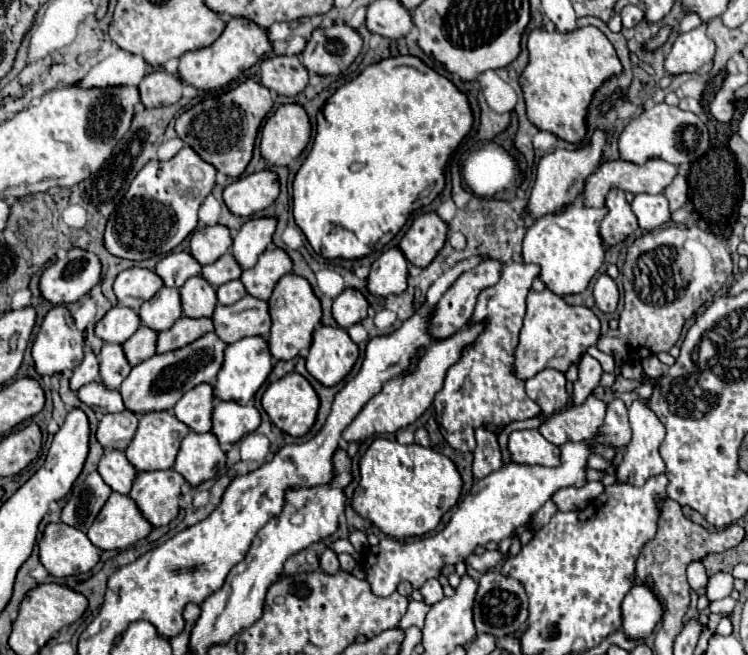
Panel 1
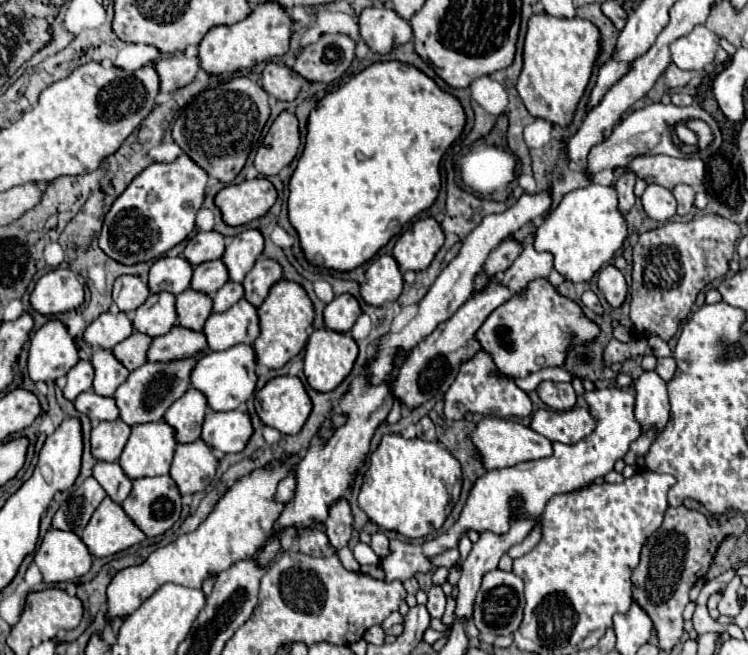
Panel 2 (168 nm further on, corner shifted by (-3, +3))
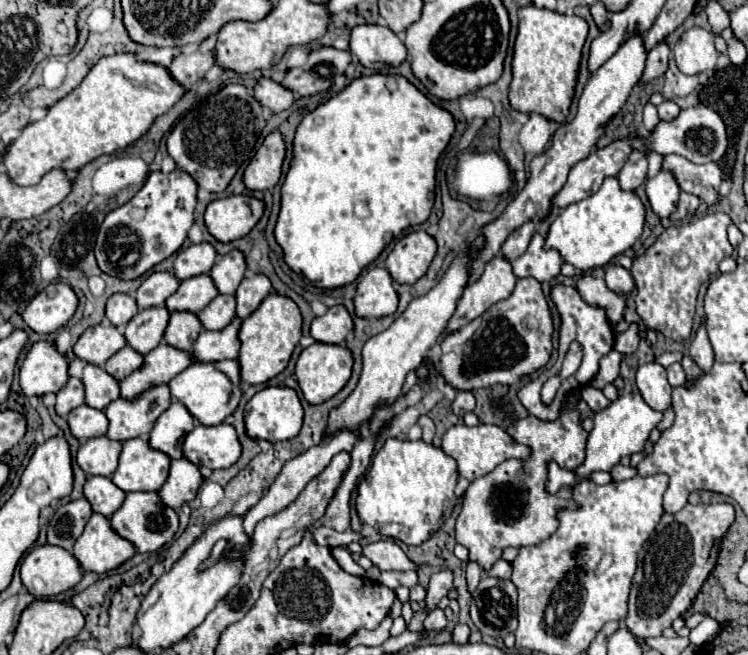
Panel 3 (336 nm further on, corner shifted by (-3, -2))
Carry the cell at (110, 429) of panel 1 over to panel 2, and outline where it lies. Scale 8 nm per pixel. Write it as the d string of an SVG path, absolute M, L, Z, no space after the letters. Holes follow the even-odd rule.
M117 419L117 421L99 421L97 427L91 431L91 453L95 459L101 461L117 461L127 439L131 427Z

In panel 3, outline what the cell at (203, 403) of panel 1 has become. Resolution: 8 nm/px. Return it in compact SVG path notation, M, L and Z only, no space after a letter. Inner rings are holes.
M175 400L155 420L153 430L149 432L149 448L159 450L159 452L167 454L169 458L177 460L183 456L179 452L179 448L181 448L179 440L183 436L187 436L187 432L191 432L191 428L195 428L195 420L191 420L191 414L187 412L187 408L183 408L183 404L179 404Z

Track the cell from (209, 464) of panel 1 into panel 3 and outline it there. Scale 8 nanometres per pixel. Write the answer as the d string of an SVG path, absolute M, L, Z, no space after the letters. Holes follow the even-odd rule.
M173 460L169 478L159 490L159 498L165 506L179 510L181 504L191 502L203 482L203 476L195 464L187 464L187 460Z

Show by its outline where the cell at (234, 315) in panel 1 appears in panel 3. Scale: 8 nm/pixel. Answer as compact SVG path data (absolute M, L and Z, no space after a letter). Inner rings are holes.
M235 318L227 328L219 332L207 332L201 330L199 338L193 342L193 362L219 362L219 360L235 360L239 352L239 340L237 340L237 330L239 330L241 320Z

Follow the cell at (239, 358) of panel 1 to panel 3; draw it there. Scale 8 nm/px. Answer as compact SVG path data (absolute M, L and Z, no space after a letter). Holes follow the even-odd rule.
M221 360L219 364L191 364L169 382L171 396L177 398L189 414L203 426L217 426L225 422L241 400L239 364L237 360Z

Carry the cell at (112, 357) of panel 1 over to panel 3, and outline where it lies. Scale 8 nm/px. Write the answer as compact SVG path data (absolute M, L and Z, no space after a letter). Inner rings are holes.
M87 364L81 382L85 386L85 402L91 408L105 410L113 400L119 398L119 382L113 376L107 376L101 366Z

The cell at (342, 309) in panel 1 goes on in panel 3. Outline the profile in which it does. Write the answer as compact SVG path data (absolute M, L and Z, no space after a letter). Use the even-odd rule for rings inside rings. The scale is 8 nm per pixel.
M333 306L327 310L327 314L311 322L311 336L323 344L343 344L351 330L353 320L343 306Z

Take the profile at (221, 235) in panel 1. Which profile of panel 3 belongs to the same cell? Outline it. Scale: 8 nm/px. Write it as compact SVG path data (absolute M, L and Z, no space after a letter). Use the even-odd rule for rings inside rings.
M193 244L177 254L173 262L173 274L179 280L207 274L217 258L217 252L211 244Z

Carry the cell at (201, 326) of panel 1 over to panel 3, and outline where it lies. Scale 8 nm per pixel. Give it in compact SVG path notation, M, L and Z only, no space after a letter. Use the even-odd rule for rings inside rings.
M161 342L155 350L145 356L143 366L119 384L121 398L133 400L153 386L167 384L189 364L193 364L191 352L179 352L177 348L167 348L167 344Z

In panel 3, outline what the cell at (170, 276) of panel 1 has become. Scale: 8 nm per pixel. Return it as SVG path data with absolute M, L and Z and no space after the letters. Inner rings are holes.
M153 272L137 288L135 302L137 302L139 310L153 308L153 306L163 306L167 296L171 296L177 288L179 288L179 280L175 280L173 274L169 274L169 272Z

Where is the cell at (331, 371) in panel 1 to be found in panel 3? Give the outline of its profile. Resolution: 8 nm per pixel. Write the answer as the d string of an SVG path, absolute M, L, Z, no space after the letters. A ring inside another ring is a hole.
M315 342L313 346L305 348L295 364L297 384L299 384L305 400L309 404L321 404L325 400L333 398L347 384L347 380L351 376L351 366L353 366L353 358L345 346Z

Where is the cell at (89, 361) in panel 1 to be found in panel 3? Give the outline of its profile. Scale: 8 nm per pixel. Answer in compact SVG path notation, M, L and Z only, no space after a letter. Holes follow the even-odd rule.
M69 378L69 382L65 384L65 388L61 392L57 392L57 404L55 404L55 412L59 416L67 416L73 408L81 406L83 400L83 382L79 378Z

